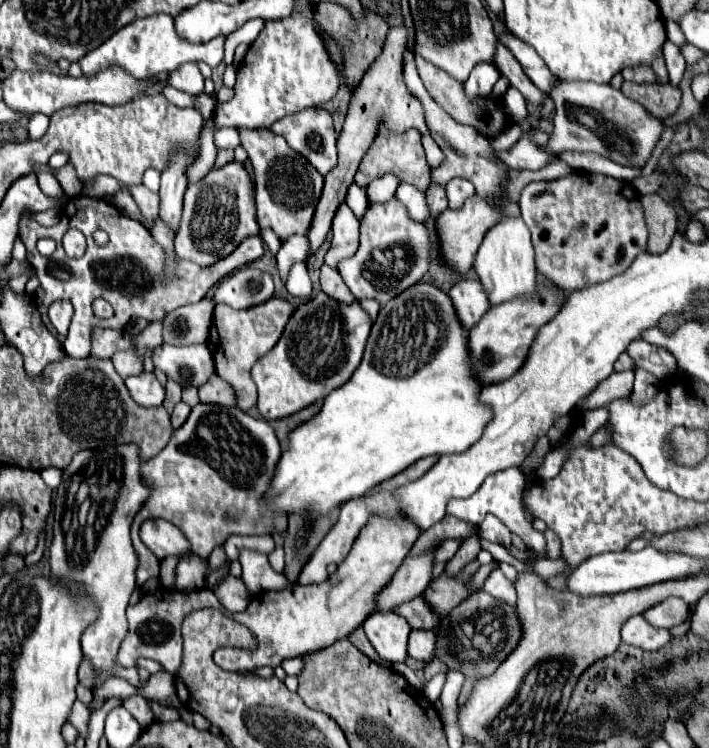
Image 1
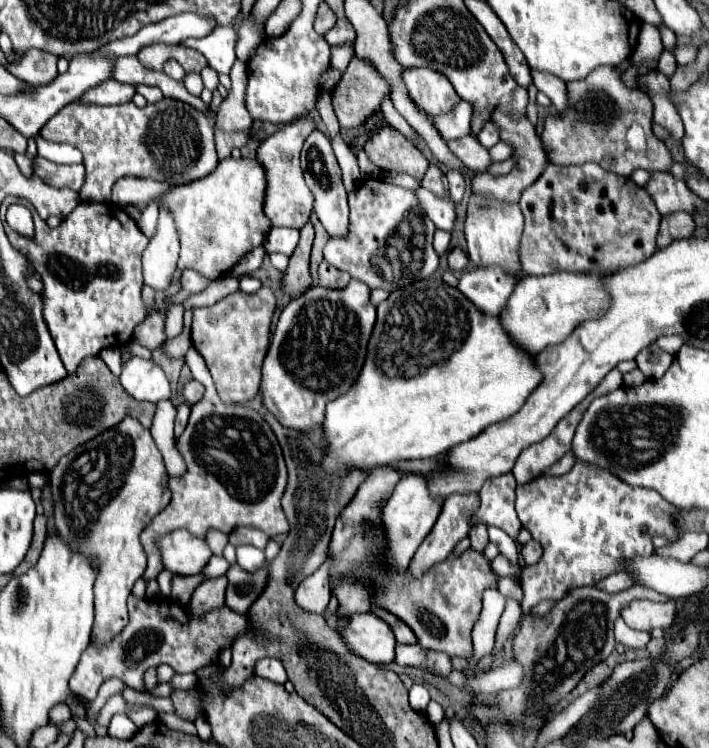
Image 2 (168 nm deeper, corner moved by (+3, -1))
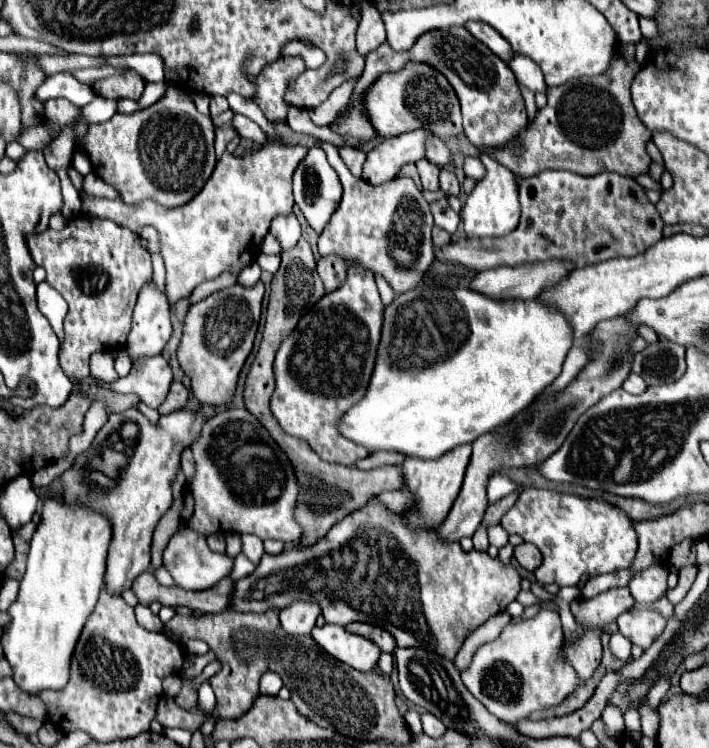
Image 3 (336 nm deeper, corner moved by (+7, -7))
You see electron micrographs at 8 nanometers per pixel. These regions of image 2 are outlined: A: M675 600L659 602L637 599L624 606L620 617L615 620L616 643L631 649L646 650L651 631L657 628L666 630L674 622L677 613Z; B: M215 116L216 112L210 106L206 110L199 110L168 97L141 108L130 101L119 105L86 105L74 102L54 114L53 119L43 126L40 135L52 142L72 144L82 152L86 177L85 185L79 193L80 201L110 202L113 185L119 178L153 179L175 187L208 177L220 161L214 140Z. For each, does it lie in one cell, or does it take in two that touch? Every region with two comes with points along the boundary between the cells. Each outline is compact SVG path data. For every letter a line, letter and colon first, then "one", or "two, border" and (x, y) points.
A: two, border (619, 617), (635, 629), (649, 633)
B: one

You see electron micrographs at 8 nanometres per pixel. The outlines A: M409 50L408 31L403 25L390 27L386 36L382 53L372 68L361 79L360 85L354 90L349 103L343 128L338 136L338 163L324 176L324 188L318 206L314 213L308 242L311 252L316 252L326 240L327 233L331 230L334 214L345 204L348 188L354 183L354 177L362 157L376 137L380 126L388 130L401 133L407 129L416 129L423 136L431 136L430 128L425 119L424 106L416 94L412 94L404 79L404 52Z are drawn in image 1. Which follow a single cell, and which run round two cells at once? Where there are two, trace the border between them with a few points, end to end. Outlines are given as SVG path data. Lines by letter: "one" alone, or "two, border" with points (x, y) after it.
A: one

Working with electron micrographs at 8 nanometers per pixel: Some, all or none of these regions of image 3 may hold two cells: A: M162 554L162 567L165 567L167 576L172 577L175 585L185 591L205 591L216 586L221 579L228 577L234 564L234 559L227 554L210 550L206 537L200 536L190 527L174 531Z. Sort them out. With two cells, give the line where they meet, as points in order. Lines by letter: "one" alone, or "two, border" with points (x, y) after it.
A: one

